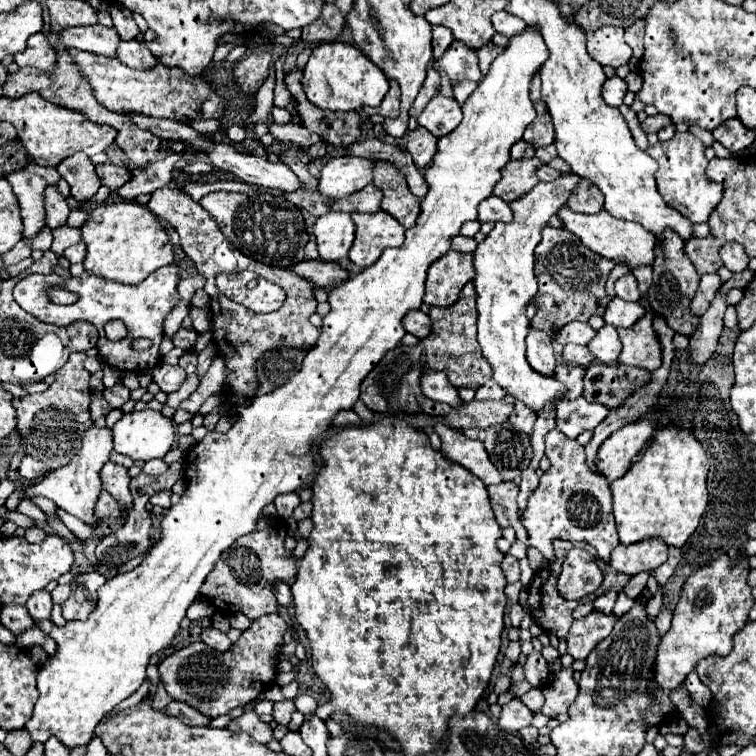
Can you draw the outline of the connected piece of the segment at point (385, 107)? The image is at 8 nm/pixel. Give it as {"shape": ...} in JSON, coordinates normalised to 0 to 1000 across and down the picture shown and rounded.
{"shape":[[[517,106],[517,116],[515,116],[512,127],[507,130],[507,135],[496,143],[481,140],[480,146],[488,153],[501,151],[507,156],[525,156],[528,153],[528,111],[522,106]]]}

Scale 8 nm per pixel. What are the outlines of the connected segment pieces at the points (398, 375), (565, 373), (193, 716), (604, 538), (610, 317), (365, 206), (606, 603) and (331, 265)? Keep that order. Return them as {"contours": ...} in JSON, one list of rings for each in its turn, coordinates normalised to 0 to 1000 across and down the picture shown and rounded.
{"contours":[[[[620,373],[612,386],[607,399],[597,407],[570,407],[570,423],[573,423],[573,437],[570,442],[557,450],[552,458],[533,458],[528,455],[522,463],[512,466],[507,476],[485,495],[485,500],[478,505],[478,529],[480,534],[501,548],[517,550],[517,540],[528,540],[536,548],[554,545],[554,532],[552,524],[557,521],[554,500],[560,489],[573,487],[573,489],[586,489],[589,495],[597,495],[597,508],[602,513],[618,511],[631,516],[639,511],[649,497],[649,481],[639,474],[631,452],[631,407],[628,407],[628,381],[626,373]]],[[[739,481],[734,487],[734,500],[739,505],[747,508],[747,526],[758,529],[766,526],[771,521],[771,495],[774,487],[771,484],[750,484],[750,481]]],[[[229,926],[224,934],[221,934],[221,942],[224,944],[231,944],[234,950],[239,950],[242,955],[253,958],[253,960],[276,960],[279,950],[274,950],[271,944],[266,944],[263,939],[253,937],[253,934],[245,934],[242,929],[234,929]]],[[[729,569],[721,579],[721,603],[729,608],[729,619],[716,630],[713,646],[700,659],[700,669],[692,677],[692,696],[700,706],[700,720],[708,722],[731,746],[731,714],[766,714],[790,728],[790,735],[803,746],[806,733],[819,720],[811,688],[811,653],[806,638],[787,627],[774,611],[774,595],[761,582],[745,579],[739,569]]],[[[811,394],[803,405],[803,413],[800,413],[800,426],[819,434],[832,434],[837,431],[848,418],[853,415],[853,405],[848,399],[829,399],[829,397],[821,397],[821,394]]],[[[493,243],[483,246],[480,251],[475,251],[475,254],[464,257],[464,259],[459,259],[462,270],[467,272],[467,280],[488,280],[488,283],[501,278],[504,262],[507,262],[504,251],[499,246],[493,246]]],[[[803,780],[800,786],[795,786],[795,788],[784,796],[784,802],[787,802],[787,807],[792,807],[792,810],[798,810],[798,812],[808,812],[813,794],[816,794],[816,783],[813,783],[813,780]]],[[[401,344],[398,349],[385,352],[385,360],[406,368],[417,378],[446,378],[462,368],[462,360],[454,357],[446,347],[427,347],[427,344]]]]}

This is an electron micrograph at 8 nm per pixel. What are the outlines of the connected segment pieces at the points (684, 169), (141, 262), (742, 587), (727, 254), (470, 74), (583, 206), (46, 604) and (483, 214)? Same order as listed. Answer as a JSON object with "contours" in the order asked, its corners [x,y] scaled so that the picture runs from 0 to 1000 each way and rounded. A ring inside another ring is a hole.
{"contours":[[[[896,175],[888,185],[858,193],[856,204],[861,209],[866,209],[872,217],[866,238],[869,238],[869,251],[877,259],[877,265],[888,275],[898,278],[914,294],[935,294],[940,280],[956,262],[956,246],[940,241],[933,230],[933,222],[935,222],[933,190],[911,175],[906,175],[906,177]]],[[[181,267],[128,272],[107,307],[110,320],[115,323],[115,341],[110,347],[112,357],[163,376],[184,376],[202,357],[224,352],[231,341],[231,336],[226,336],[226,320],[221,315],[218,299],[194,272],[187,272]]],[[[962,733],[956,738],[948,738],[940,743],[940,749],[930,749],[930,754],[922,754],[903,775],[898,799],[890,810],[890,823],[885,836],[874,844],[872,857],[869,857],[869,870],[866,870],[866,902],[874,913],[893,913],[906,894],[922,881],[925,873],[951,865],[962,868],[970,857],[970,841],[988,825],[988,812],[996,804],[996,788],[993,788],[993,775],[988,772],[988,759],[991,759],[991,741],[978,735],[978,746],[970,746]]],[[[962,320],[951,336],[967,360],[983,360],[991,352],[991,339],[975,320]]],[[[602,53],[591,71],[581,79],[575,79],[575,87],[589,93],[597,106],[626,106],[636,108],[636,93],[634,93],[634,79],[626,63],[610,58]]],[[[769,238],[758,249],[750,272],[769,283],[790,283],[792,278],[798,278],[798,257],[792,257],[792,249],[784,241]]],[[[52,780],[52,783],[41,786],[41,791],[36,794],[33,802],[36,802],[44,820],[60,820],[60,817],[65,817],[67,804],[70,804],[67,786],[62,780]]],[[[647,259],[634,270],[634,294],[676,294],[679,280],[673,270],[657,259]]]]}

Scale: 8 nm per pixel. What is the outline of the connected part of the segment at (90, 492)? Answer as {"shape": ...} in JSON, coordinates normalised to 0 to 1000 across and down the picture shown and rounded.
{"shape":[[[120,561],[112,574],[110,574],[110,590],[107,595],[99,601],[99,606],[78,619],[78,622],[70,622],[57,638],[49,638],[44,640],[41,646],[36,646],[28,656],[28,661],[38,661],[38,659],[46,659],[46,656],[60,656],[60,659],[67,659],[78,672],[83,672],[86,677],[102,683],[107,690],[112,690],[115,696],[120,698],[128,698],[134,693],[131,685],[126,685],[126,664],[134,653],[134,632],[131,632],[131,622],[136,619],[136,614],[144,608],[147,603],[147,595],[149,595],[149,574],[144,566],[131,566],[126,561]]]}

